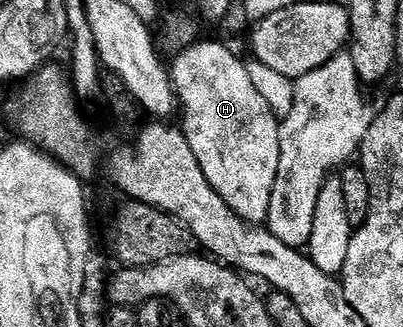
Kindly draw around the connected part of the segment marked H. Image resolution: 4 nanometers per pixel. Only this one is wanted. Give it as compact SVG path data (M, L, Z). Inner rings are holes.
M199 41L184 53L173 56L168 70L180 104L180 115L182 111L182 132L186 134L188 145L192 145L192 153L196 153L196 161L200 161L200 169L204 169L204 177L212 189L224 197L232 213L251 225L265 224L276 173L280 169L280 119L268 109L268 101L256 93L256 85L252 85L252 77L248 77L247 64L241 63L222 43Z

